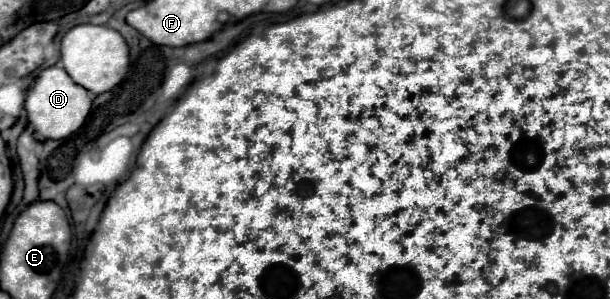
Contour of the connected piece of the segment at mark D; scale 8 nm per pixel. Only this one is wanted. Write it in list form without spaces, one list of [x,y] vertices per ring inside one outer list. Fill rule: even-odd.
[[[47,67],[43,69],[33,85],[27,91],[27,101],[25,101],[25,109],[29,113],[29,123],[33,127],[33,133],[39,141],[47,141],[47,139],[65,139],[69,135],[73,135],[87,119],[89,111],[93,105],[93,97],[89,91],[85,91],[85,87],[73,83],[73,79],[67,75],[67,71],[63,67]]]

